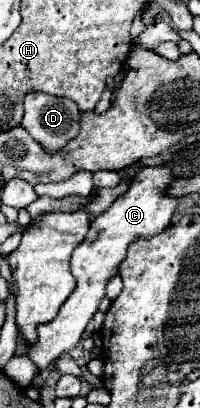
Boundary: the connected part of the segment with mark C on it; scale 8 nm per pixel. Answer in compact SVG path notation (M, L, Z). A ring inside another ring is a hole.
M145 166L131 178L129 190L121 194L101 216L97 216L91 222L85 240L73 250L71 256L71 274L77 280L73 296L61 306L55 320L37 326L39 340L27 348L27 358L39 370L47 368L63 352L73 350L75 344L81 340L87 322L99 310L99 302L105 296L105 284L109 276L117 274L117 266L127 252L127 244L139 236L149 238L153 234L159 234L163 228L171 224L173 212L181 198L171 196L169 188L177 180L179 178L173 176L173 172L167 166Z

